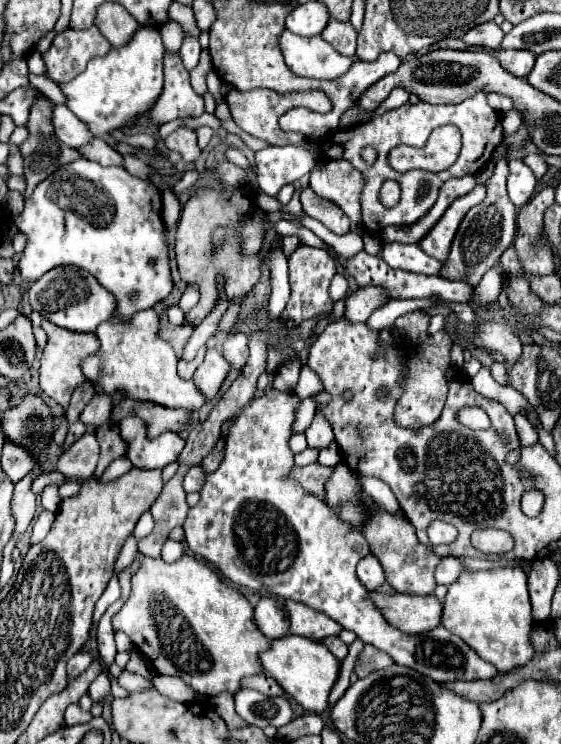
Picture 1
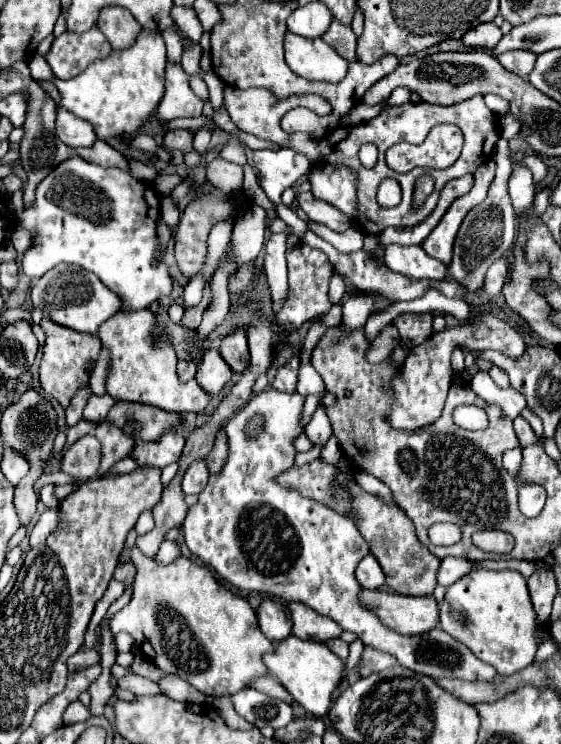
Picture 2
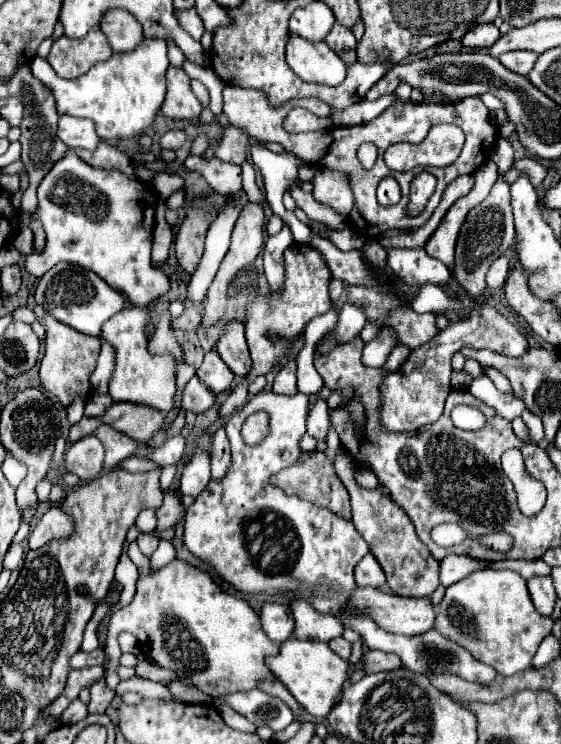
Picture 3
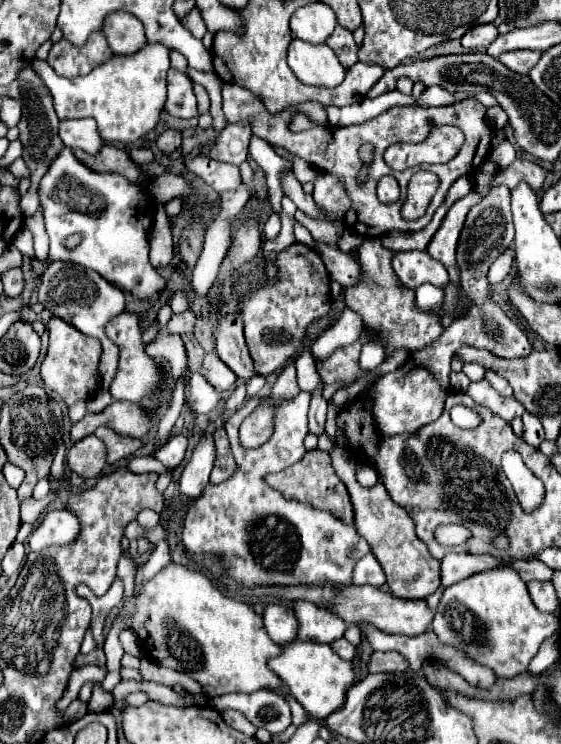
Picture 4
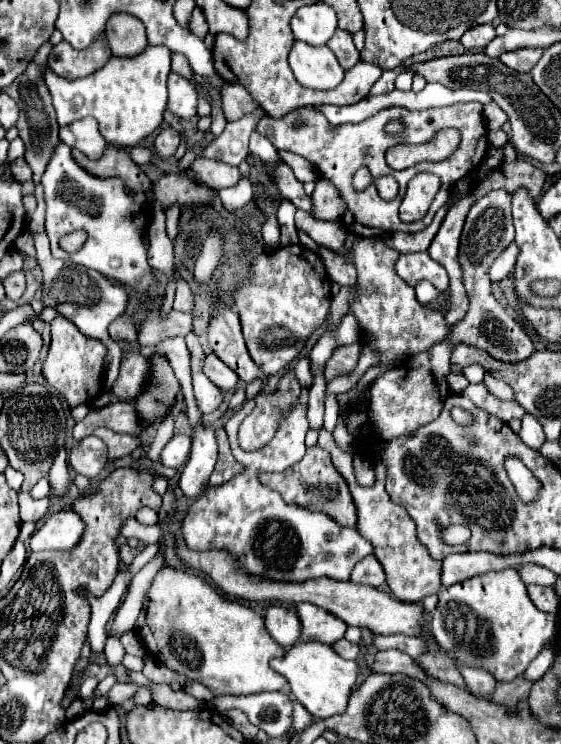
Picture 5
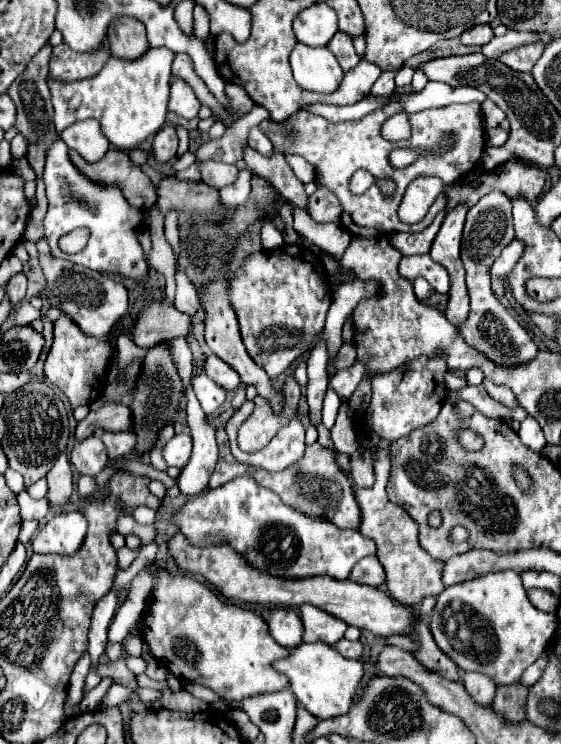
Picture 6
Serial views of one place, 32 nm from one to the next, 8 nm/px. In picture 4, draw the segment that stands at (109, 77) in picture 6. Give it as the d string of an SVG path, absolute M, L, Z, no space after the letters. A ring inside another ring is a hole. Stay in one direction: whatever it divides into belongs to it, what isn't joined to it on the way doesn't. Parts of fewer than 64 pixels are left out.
M146 44L136 56L112 56L106 64L100 68L94 68L92 74L82 78L60 78L46 62L32 62L36 64L36 72L48 86L54 98L54 108L60 120L72 120L72 118L94 118L98 122L98 132L106 142L122 142L132 144L140 138L144 138L150 130L156 128L160 120L160 112L164 110L166 102L166 72L170 68L170 50L162 44Z

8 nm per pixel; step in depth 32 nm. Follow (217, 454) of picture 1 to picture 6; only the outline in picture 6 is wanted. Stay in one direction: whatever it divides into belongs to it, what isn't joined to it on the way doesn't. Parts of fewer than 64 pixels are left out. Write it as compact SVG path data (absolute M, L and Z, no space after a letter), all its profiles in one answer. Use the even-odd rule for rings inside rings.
M216 428L216 442L220 448L220 460L218 460L214 474L210 478L210 488L222 486L222 484L226 484L238 476L250 474L260 486L276 492L286 506L296 508L298 512L304 512L304 514L314 516L314 518L316 516L326 518L328 522L336 524L338 528L358 528L360 526L362 516L360 516L360 506L356 502L356 496L352 492L352 482L344 474L344 470L336 464L336 452L334 450L324 448L320 444L306 446L304 456L296 464L288 466L282 472L272 474L272 472L262 470L262 468L254 468L254 466L240 464L238 460L234 460L234 456L230 454L230 448L228 448L228 436L226 436L224 428Z

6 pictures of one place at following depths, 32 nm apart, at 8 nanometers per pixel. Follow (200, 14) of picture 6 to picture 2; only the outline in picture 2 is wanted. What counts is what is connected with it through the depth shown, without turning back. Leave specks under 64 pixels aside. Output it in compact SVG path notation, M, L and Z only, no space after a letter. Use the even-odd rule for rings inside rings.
M173 5L172 18L176 20L178 28L180 28L182 32L186 32L186 36L190 36L190 38L196 40L196 42L200 40L204 28L202 28L202 24L200 24L200 20L198 20L198 16L196 16L193 7L180 7Z

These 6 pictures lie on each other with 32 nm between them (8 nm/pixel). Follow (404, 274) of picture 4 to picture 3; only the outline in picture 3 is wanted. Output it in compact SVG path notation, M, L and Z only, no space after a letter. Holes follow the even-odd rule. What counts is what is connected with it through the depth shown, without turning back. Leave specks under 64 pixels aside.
M388 248L388 264L392 272L410 286L422 286L426 282L444 286L450 280L448 268L440 260L430 258L422 248Z

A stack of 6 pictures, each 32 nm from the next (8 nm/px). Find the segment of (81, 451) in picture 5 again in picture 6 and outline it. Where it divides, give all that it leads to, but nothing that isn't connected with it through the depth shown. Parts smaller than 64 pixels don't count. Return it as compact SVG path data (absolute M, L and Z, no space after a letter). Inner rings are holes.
M90 436L88 440L78 442L72 448L70 456L72 456L74 468L80 474L88 474L88 476L96 476L108 462L106 448L104 448L104 444L96 436Z

